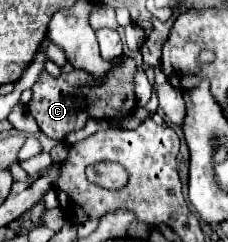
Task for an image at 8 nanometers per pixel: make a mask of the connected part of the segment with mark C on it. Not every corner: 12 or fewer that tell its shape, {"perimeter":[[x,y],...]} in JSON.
{"perimeter":[[129,54],[97,82],[83,70],[31,88],[29,114],[63,142],[87,118],[119,120],[137,106]]}

